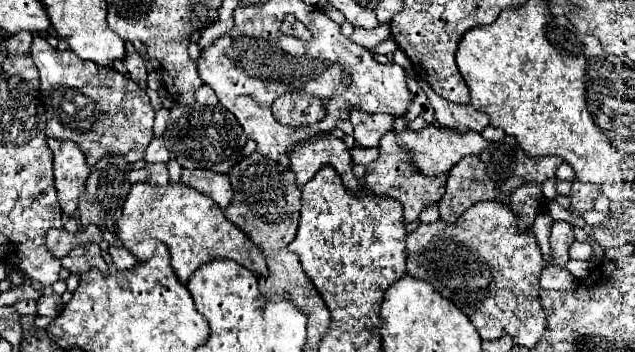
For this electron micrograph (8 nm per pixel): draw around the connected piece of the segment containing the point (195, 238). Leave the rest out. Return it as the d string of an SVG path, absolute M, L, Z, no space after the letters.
M135 182L125 204L123 214L117 220L117 236L127 250L139 260L153 256L155 242L161 240L171 252L171 266L181 282L205 262L215 258L231 258L257 274L265 274L265 256L249 236L225 218L225 212L205 194L187 184L159 186L153 182Z

